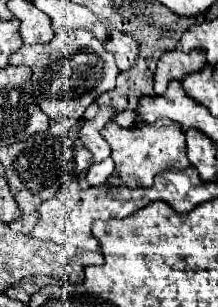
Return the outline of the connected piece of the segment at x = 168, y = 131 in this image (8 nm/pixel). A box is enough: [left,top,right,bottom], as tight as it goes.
[102,117,190,189]

